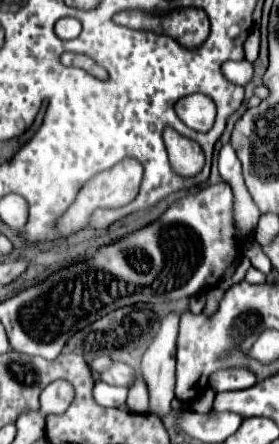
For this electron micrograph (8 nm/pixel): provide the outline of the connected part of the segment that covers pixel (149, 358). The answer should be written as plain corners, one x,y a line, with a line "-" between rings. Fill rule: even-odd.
178,313
164,317
162,327
142,357
142,379
148,387
152,413
164,419
174,399
174,365
176,365
176,329

